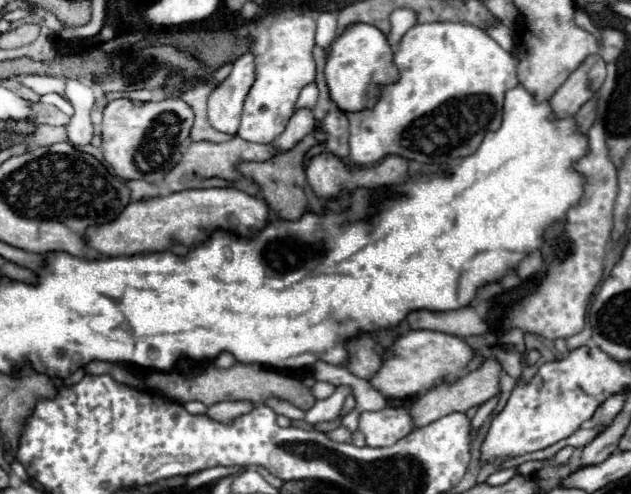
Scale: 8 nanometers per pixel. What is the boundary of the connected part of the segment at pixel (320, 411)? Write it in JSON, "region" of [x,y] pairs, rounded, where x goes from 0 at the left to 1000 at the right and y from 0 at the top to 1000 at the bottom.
{"region":[[[536,779],[532,791],[520,804],[520,808],[510,808],[510,812],[501,812],[498,824],[491,824],[485,832],[485,844],[482,852],[491,856],[491,860],[501,860],[501,856],[510,856],[510,852],[526,852],[539,840],[539,828],[542,828],[542,816],[548,808],[548,800],[558,796],[558,787],[552,779]]]}

